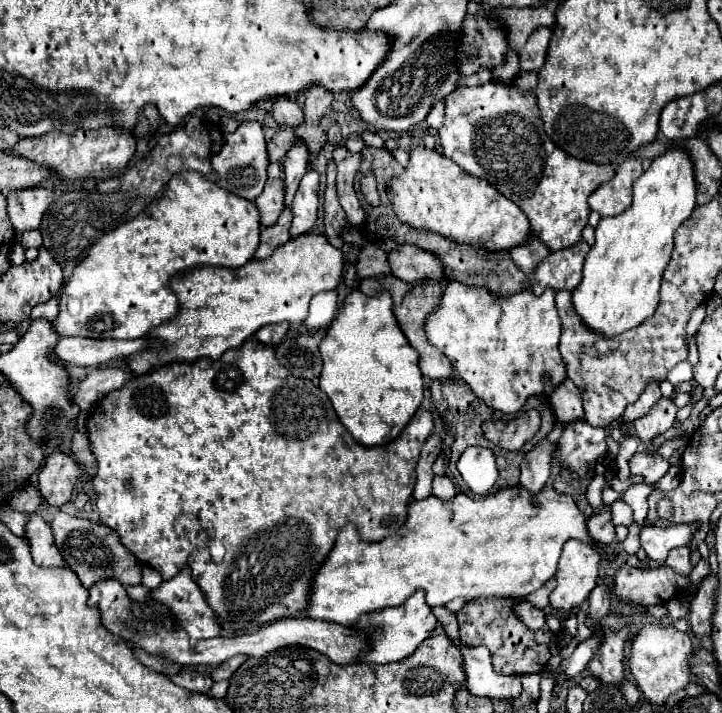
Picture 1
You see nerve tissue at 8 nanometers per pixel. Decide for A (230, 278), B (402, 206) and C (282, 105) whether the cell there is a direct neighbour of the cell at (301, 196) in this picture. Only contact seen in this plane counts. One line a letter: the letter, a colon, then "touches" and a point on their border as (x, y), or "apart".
A: touches (301, 234)
B: apart
C: apart

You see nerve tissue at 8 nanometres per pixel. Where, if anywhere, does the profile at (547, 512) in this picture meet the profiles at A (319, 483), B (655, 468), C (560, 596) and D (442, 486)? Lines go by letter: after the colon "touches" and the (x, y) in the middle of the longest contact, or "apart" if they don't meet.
A: touches (360, 538)
B: apart
C: touches (563, 546)
D: touches (444, 500)

